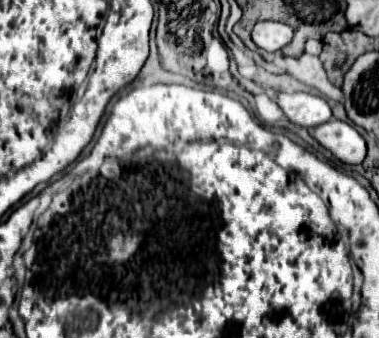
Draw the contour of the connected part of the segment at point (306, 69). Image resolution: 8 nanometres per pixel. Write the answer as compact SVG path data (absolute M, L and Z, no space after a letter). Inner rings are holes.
M304 53L302 57L284 57L286 61L286 71L288 75L292 75L294 79L298 79L300 83L318 89L322 95L334 99L334 101L342 101L342 91L338 87L334 87L328 77L326 71L320 63L320 59L312 59L308 53Z

